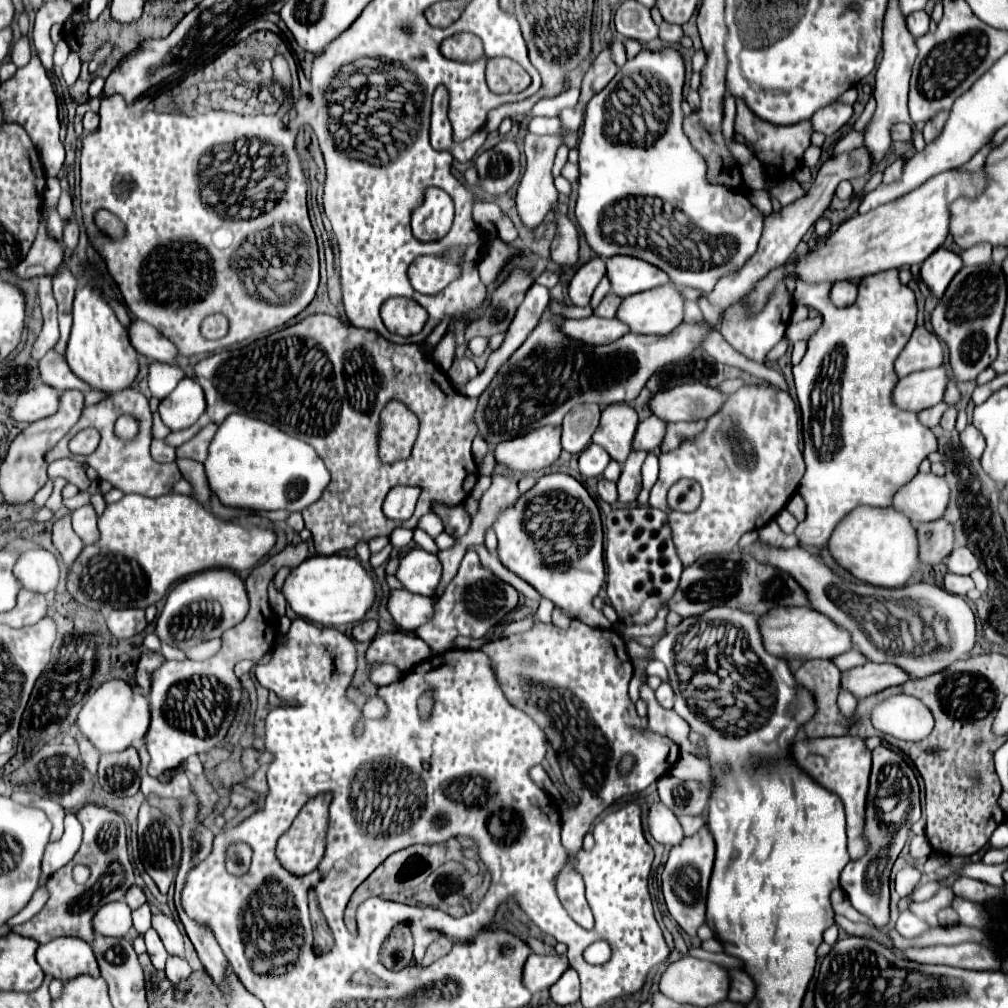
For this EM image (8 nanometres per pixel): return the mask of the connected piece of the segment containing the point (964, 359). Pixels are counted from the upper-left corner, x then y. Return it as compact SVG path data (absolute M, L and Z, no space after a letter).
M1000 265L962 267L950 281L944 297L932 311L932 327L938 339L948 345L954 381L972 381L996 359L996 335L1006 305L1006 281Z

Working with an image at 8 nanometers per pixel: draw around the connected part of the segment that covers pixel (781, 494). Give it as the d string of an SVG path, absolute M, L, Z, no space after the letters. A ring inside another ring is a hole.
M750 383L728 395L726 403L722 403L722 411L710 415L710 421L706 421L702 435L696 439L684 439L682 447L676 447L674 451L660 453L660 477L650 489L650 505L668 515L668 527L678 557L682 559L682 565L688 567L702 555L732 551L744 533L756 531L772 521L784 509L790 495L796 493L802 475L804 461L800 451L800 419L796 403L786 391L772 385ZM680 479L692 479L702 487L702 501L692 513L672 511L668 505L668 489Z

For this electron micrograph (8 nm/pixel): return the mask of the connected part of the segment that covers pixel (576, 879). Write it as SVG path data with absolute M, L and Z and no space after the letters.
M564 867L556 877L556 891L562 907L568 915L584 929L594 927L594 917L584 897L584 881L582 875L574 867Z

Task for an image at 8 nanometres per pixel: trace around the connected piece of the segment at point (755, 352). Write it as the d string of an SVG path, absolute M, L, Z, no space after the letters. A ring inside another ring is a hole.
M780 283L778 291L772 295L772 299L766 303L766 307L760 313L756 313L754 317L748 319L746 309L742 306L727 310L722 321L722 337L744 357L748 357L756 363L764 363L768 351L784 337L784 331L788 327L788 319L790 319L790 313L792 313L790 303L792 303L792 299L788 295L788 289L786 289L784 283Z

